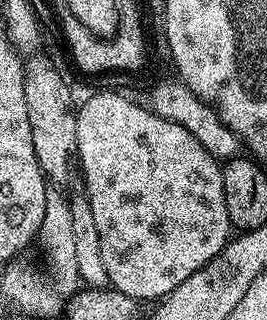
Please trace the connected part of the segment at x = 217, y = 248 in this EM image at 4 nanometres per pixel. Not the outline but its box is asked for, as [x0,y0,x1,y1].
[76,90,232,300]

